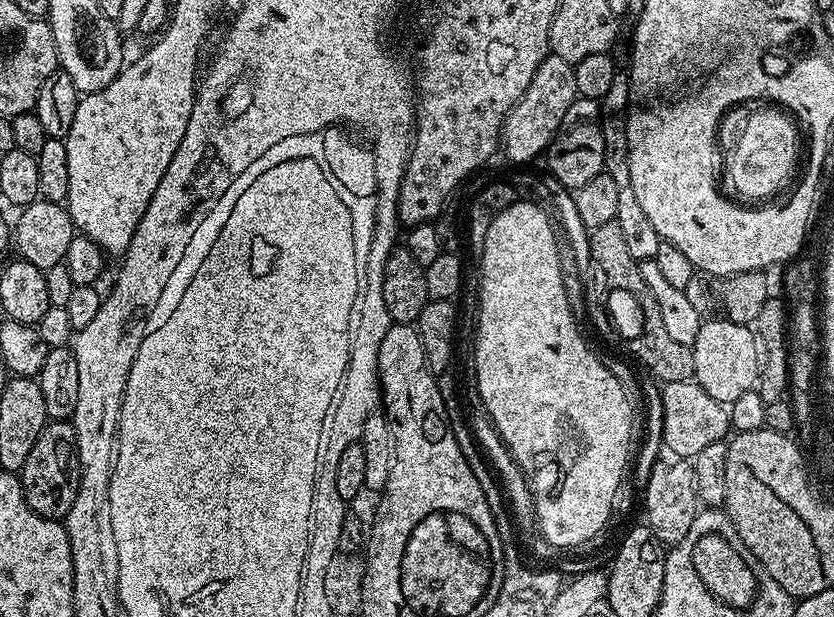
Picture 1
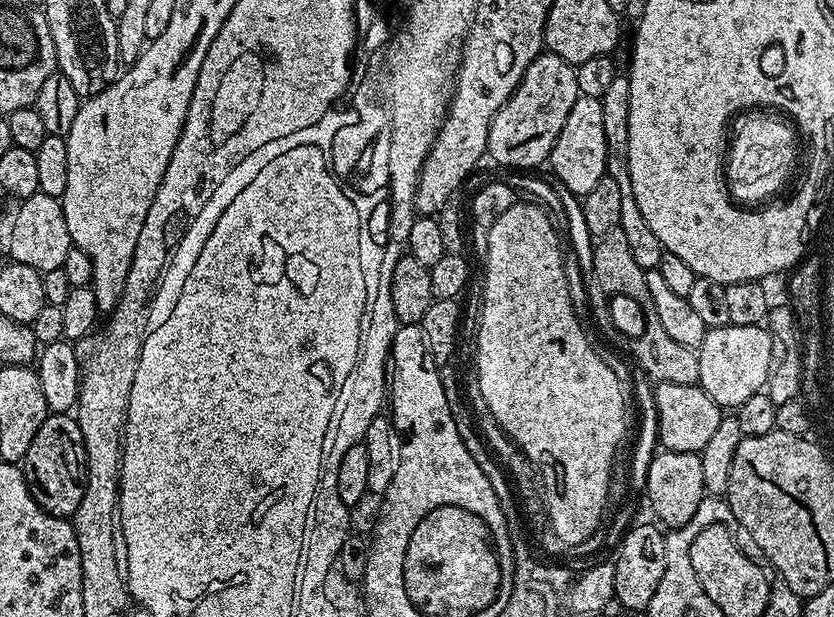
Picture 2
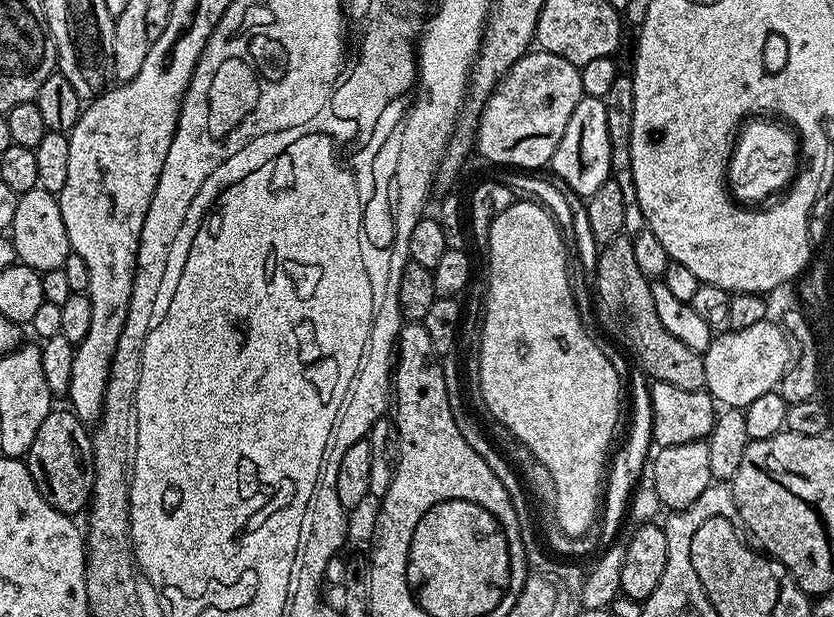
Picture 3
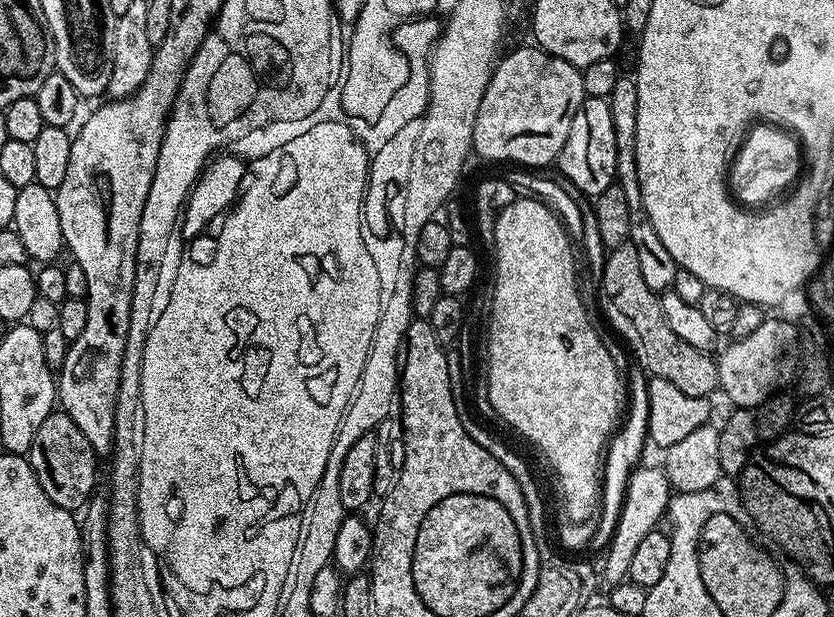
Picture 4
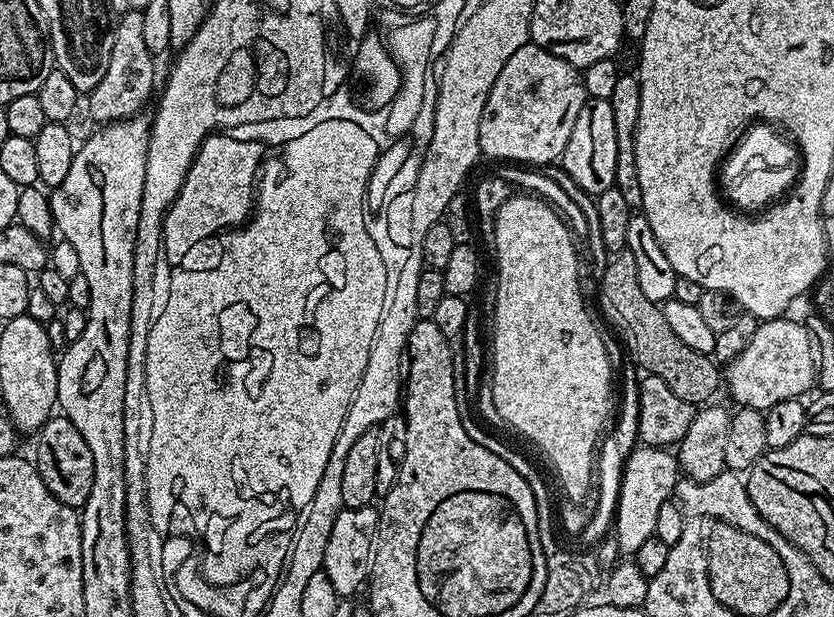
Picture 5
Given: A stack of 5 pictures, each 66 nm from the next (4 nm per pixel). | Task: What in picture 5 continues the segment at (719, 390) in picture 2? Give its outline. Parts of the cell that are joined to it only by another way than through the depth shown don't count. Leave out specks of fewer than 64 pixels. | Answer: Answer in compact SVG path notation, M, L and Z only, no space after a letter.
M787 318L757 323L750 346L726 366L726 388L742 408L765 409L774 402L803 397L808 387L816 384L816 354L807 327Z

